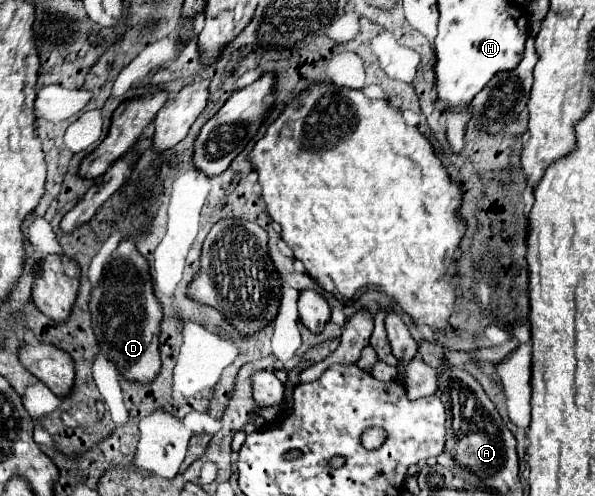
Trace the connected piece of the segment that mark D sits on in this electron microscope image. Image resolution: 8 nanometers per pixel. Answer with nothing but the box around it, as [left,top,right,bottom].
[89,237,163,381]

